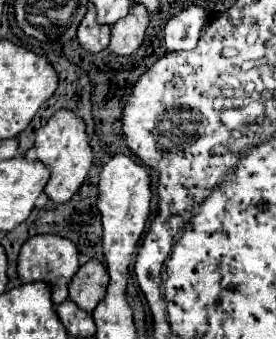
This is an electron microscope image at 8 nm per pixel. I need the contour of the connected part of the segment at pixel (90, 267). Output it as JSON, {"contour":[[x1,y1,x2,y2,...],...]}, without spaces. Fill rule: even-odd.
{"contour":[[92,258,80,266,78,274,70,280,70,300,82,310,92,312,96,304,104,298,108,286,108,268,104,262]]}

